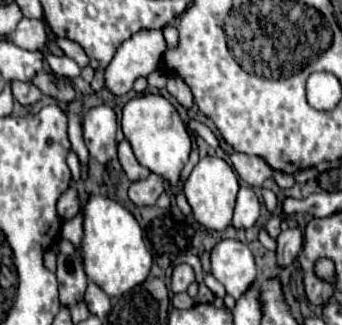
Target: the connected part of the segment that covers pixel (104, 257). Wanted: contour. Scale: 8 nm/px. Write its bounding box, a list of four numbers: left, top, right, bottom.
[84,195,152,297]

